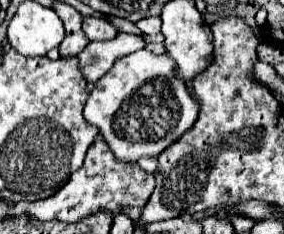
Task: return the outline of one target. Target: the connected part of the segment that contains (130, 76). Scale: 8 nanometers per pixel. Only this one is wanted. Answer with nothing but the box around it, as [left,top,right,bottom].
[84,48,198,162]

